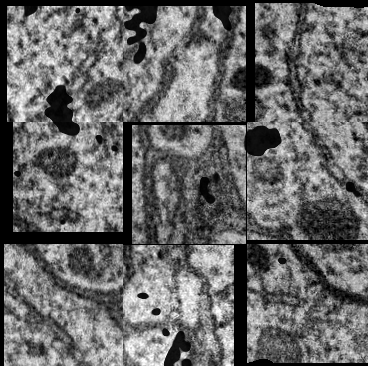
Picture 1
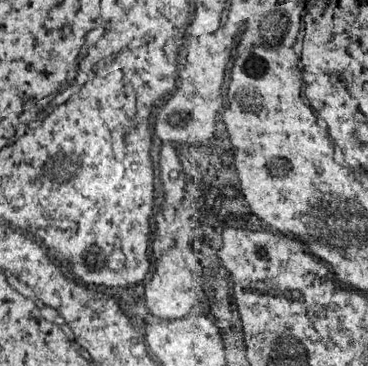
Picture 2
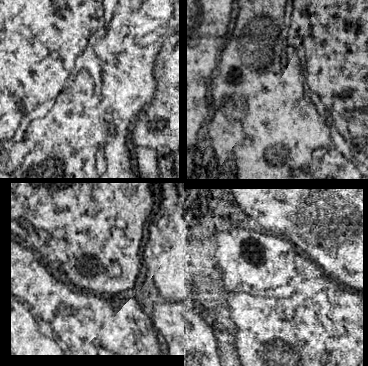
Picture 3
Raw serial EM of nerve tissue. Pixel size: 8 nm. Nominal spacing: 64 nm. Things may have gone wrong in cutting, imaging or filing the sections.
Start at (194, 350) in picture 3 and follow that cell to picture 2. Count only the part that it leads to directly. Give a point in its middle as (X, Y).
(192, 350)

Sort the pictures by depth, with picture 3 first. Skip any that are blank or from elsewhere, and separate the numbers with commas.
3, 2, 1

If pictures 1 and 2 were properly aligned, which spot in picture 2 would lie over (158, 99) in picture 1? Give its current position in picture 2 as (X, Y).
(170, 89)

